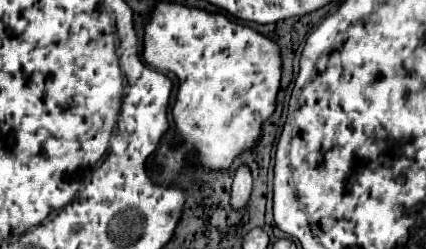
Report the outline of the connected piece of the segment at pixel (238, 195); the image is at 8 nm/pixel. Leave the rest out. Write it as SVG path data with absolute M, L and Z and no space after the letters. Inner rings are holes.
M239 166L235 170L235 178L233 178L233 188L231 188L231 204L233 208L241 208L245 206L245 202L249 200L251 194L251 170L249 166Z

